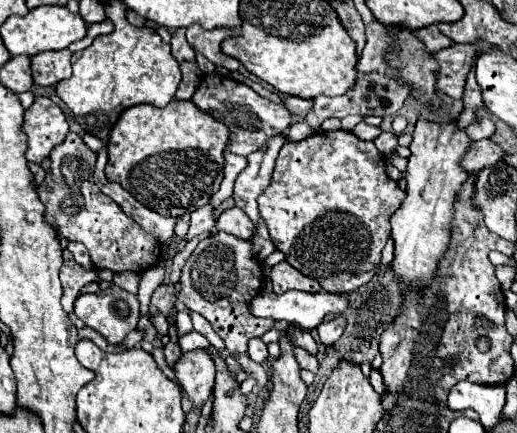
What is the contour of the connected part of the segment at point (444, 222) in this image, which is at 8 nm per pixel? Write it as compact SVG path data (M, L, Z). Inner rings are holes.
M420 119L416 123L414 129L414 141L410 145L412 157L408 159L408 167L406 167L406 183L408 183L408 195L402 203L402 207L392 215L392 237L396 243L394 249L394 271L396 275L402 279L402 293L408 285L420 287L432 281L432 275L438 269L438 259L448 251L448 243L450 243L450 223L452 223L452 211L454 211L454 199L456 193L460 191L462 183L468 179L468 171L464 171L460 167L460 159L466 153L468 145L472 141L468 139L466 131L458 131L456 129L456 121L446 123L446 125L430 125L424 119Z

